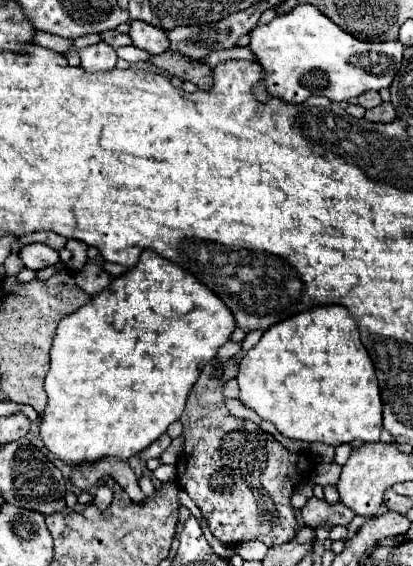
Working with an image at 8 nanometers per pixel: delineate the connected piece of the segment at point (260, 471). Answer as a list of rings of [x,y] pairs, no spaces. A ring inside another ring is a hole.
[[[234,358],[222,362],[222,378],[214,378],[218,364],[214,360],[202,370],[182,412],[184,450],[176,462],[176,484],[194,500],[212,536],[222,544],[260,540],[270,548],[290,542],[296,534],[296,510],[290,506],[290,496],[302,476],[298,464],[306,456],[288,452],[258,424],[228,412],[222,386],[238,374],[238,362]]]

